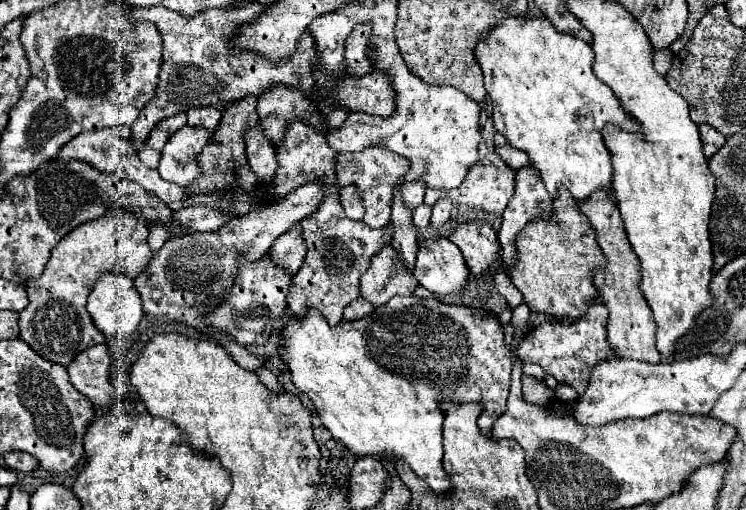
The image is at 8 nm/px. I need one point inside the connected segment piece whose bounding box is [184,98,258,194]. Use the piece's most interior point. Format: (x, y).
(223, 164)

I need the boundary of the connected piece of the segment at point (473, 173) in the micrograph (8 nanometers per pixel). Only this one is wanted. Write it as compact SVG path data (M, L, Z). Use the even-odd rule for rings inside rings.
M490 152L486 158L478 160L476 164L470 166L464 182L454 188L454 190L434 190L434 188L426 188L426 196L424 196L424 204L426 206L434 206L436 200L440 198L448 198L452 200L452 204L462 204L462 206L470 206L470 208L478 208L482 212L488 214L502 214L510 202L510 198L514 196L514 186L516 186L516 170L512 170L496 152Z

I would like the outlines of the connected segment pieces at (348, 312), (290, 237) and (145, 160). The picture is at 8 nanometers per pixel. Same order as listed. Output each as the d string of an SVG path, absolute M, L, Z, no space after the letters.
M356 298L354 302L350 302L344 308L344 320L352 322L352 320L360 320L364 316L368 316L374 310L374 306L370 302L364 302L364 298Z
M296 222L286 234L276 238L276 242L270 248L272 258L276 258L276 262L280 262L282 266L288 266L292 270L292 274L296 274L300 270L306 252L308 250L306 250L300 222Z
M142 148L138 156L140 156L140 160L142 160L142 164L144 164L144 166L148 166L148 168L156 168L156 166L158 166L160 152L150 150L150 148Z

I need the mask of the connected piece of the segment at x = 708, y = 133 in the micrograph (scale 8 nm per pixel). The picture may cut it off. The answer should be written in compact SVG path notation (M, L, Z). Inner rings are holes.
M700 124L700 138L704 144L706 158L716 154L716 150L720 150L720 146L724 146L724 142L726 142L726 138L722 134L718 134L710 124Z

